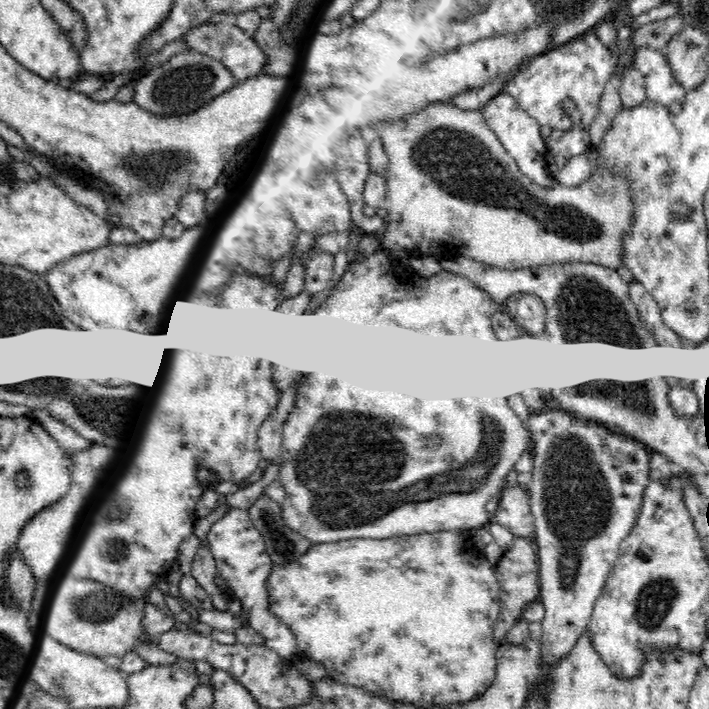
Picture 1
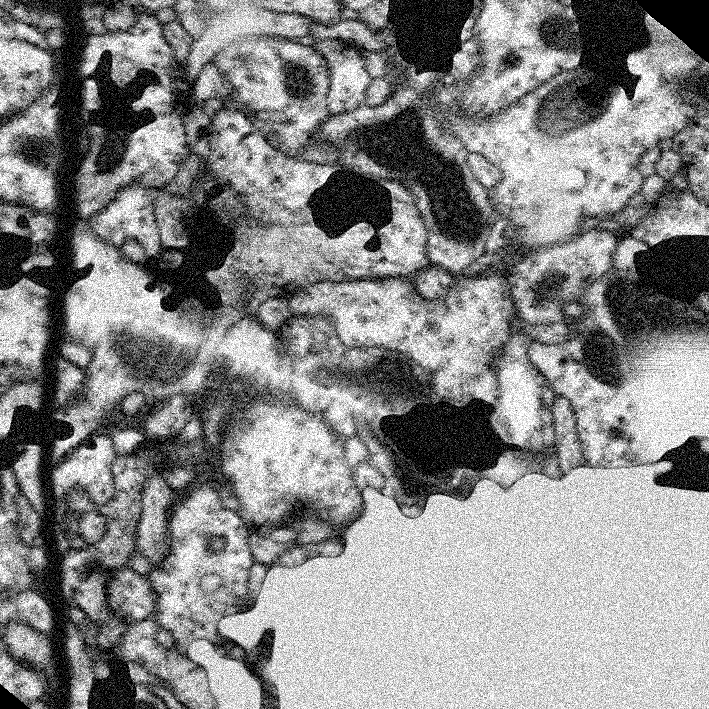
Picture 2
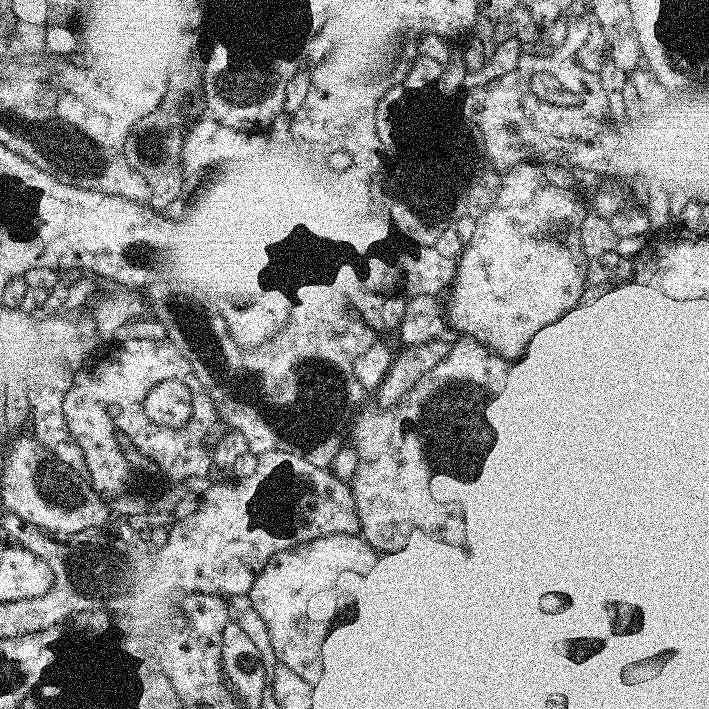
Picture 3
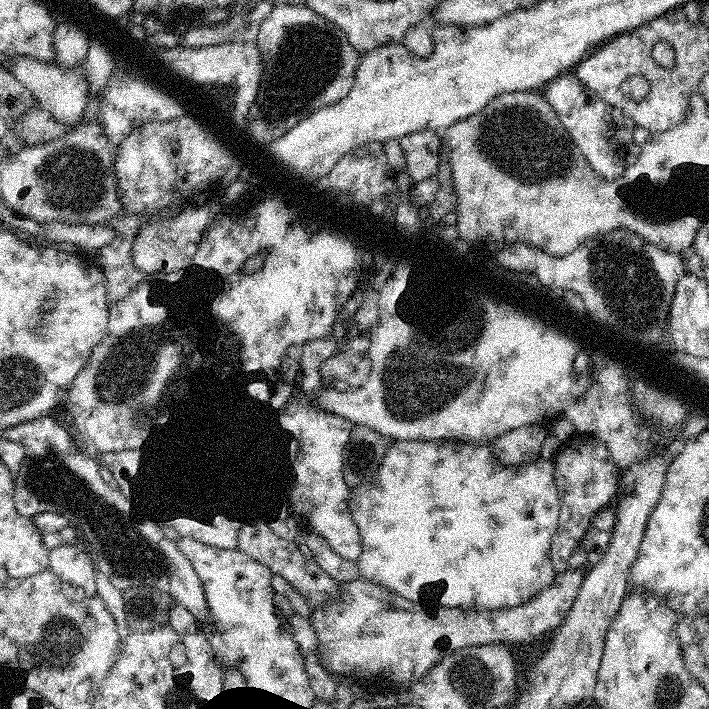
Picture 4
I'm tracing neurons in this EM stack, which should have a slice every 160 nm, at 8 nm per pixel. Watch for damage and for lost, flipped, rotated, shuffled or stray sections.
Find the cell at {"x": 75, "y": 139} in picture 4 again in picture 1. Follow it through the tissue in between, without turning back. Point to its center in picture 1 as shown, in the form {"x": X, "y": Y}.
{"x": 9, "y": 313}

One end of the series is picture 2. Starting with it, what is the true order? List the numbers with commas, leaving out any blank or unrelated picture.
2, 3, 1, 4

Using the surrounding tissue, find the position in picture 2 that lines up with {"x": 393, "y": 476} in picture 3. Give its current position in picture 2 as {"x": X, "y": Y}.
{"x": 109, "y": 256}

